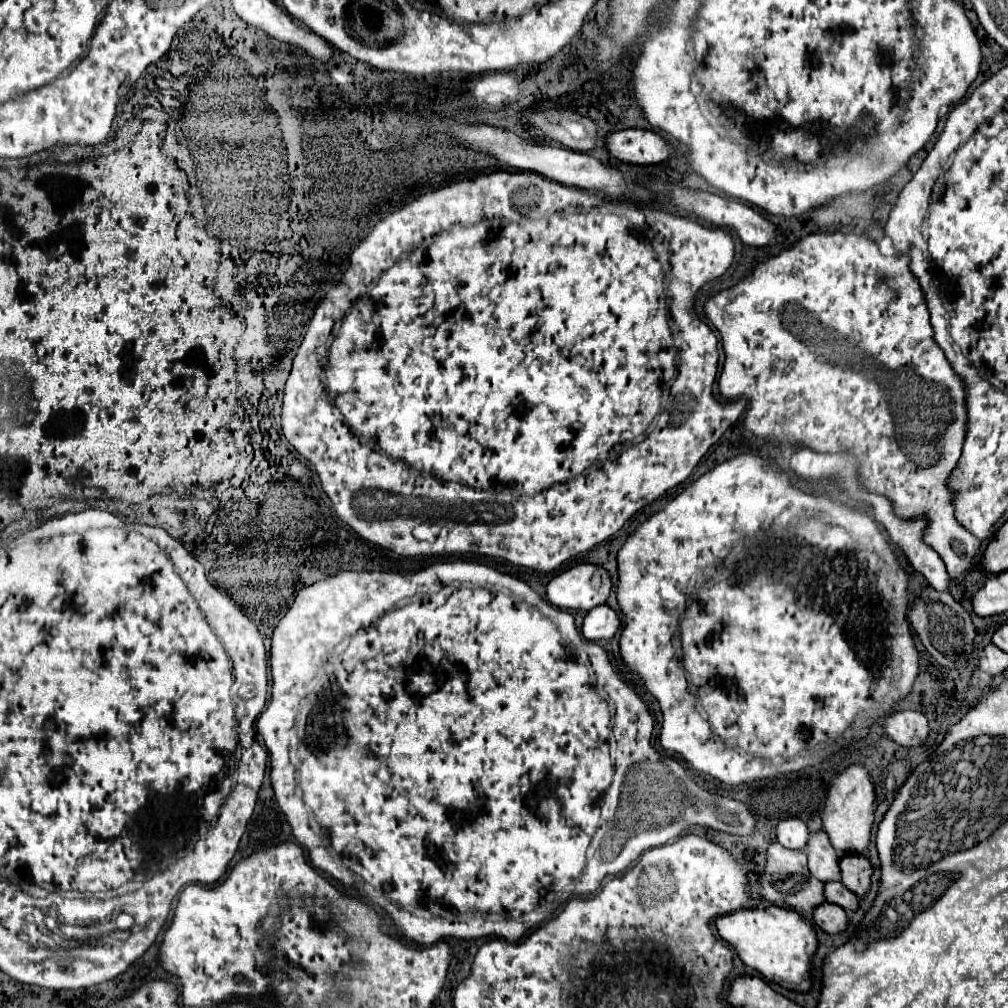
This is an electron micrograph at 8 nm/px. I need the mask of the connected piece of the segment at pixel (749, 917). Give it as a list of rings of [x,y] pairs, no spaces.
[[[772,904],[766,908],[742,908],[734,914],[720,916],[714,924],[718,928],[718,936],[734,946],[738,958],[748,968],[758,970],[766,980],[798,992],[806,992],[810,988],[810,956],[818,946],[810,920],[790,908]]]

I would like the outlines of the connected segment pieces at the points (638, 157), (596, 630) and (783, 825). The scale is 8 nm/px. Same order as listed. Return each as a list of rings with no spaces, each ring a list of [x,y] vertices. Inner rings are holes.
[[[622,130],[608,134],[608,152],[630,164],[660,164],[672,158],[674,146],[648,130]]]
[[[596,606],[594,610],[590,610],[584,618],[584,626],[582,626],[582,634],[586,640],[612,640],[614,634],[620,630],[620,616],[608,606]]]
[[[784,818],[776,826],[776,840],[792,850],[802,850],[810,836],[808,826],[800,818]]]

